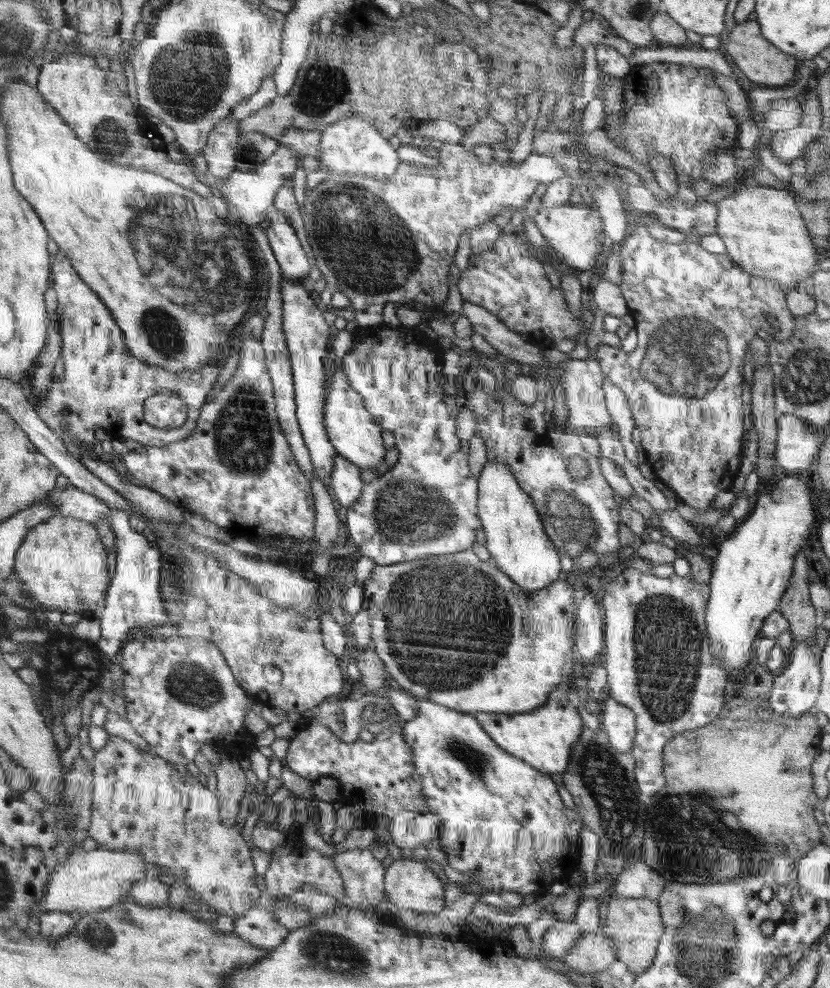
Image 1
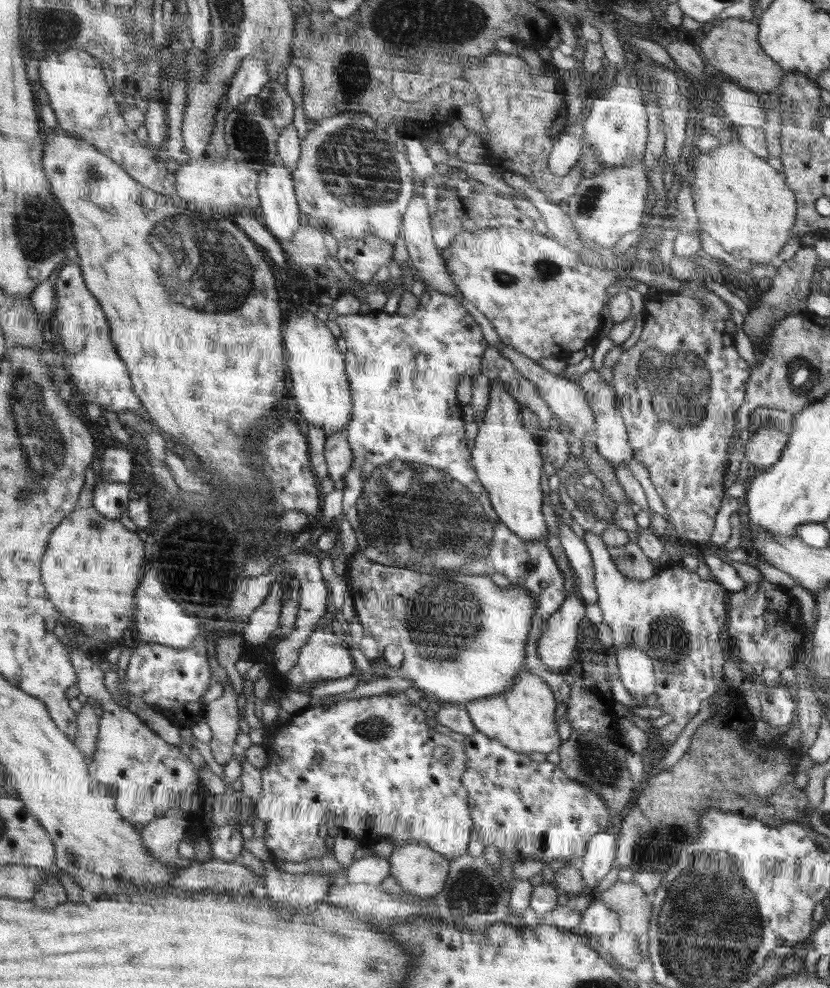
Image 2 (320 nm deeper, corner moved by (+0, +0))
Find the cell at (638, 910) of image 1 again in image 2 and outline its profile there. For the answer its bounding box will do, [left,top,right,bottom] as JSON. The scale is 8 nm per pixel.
[597,880,651,936]

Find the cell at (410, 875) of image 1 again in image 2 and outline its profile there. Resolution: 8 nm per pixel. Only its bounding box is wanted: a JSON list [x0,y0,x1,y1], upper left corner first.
[389,844,448,897]

